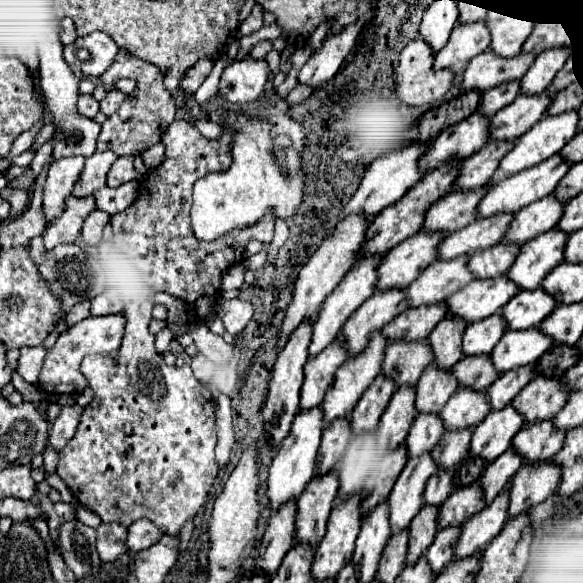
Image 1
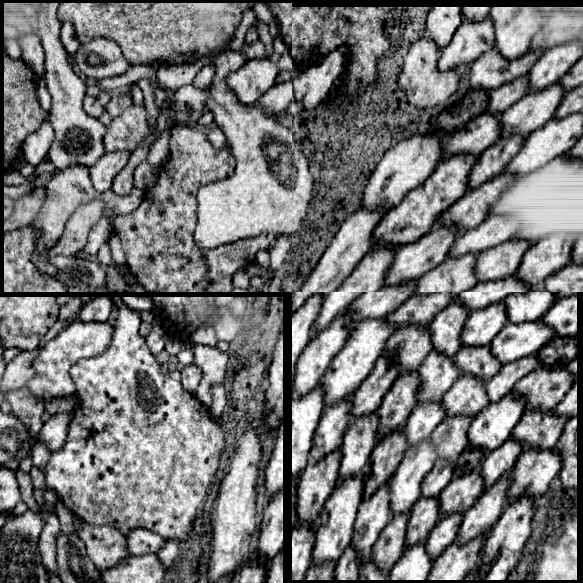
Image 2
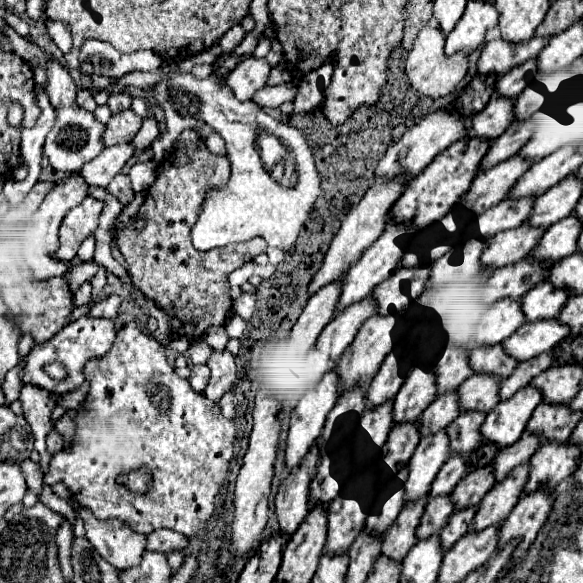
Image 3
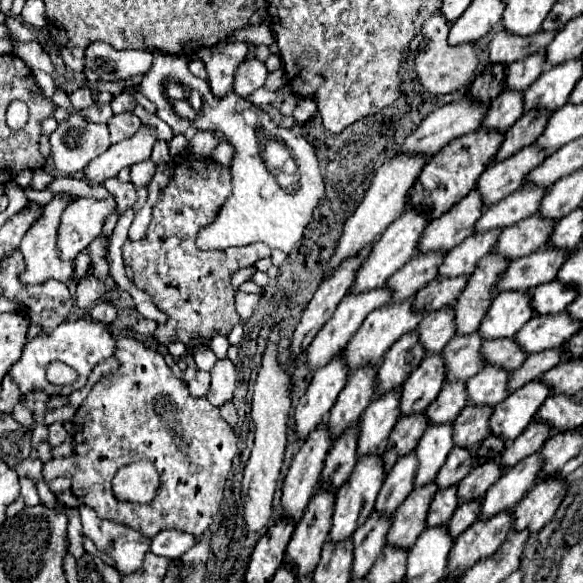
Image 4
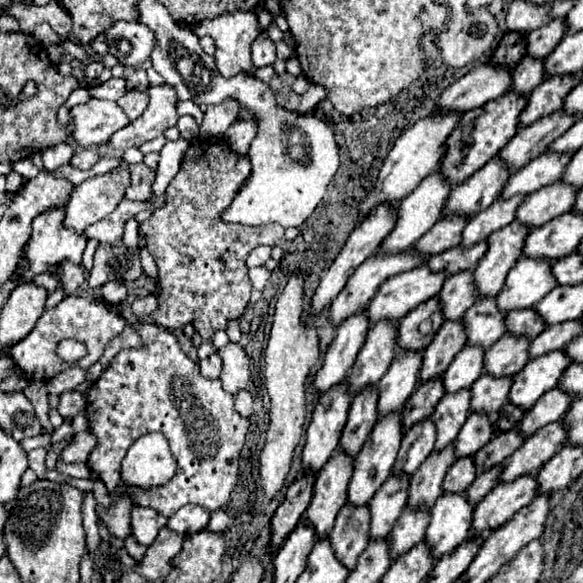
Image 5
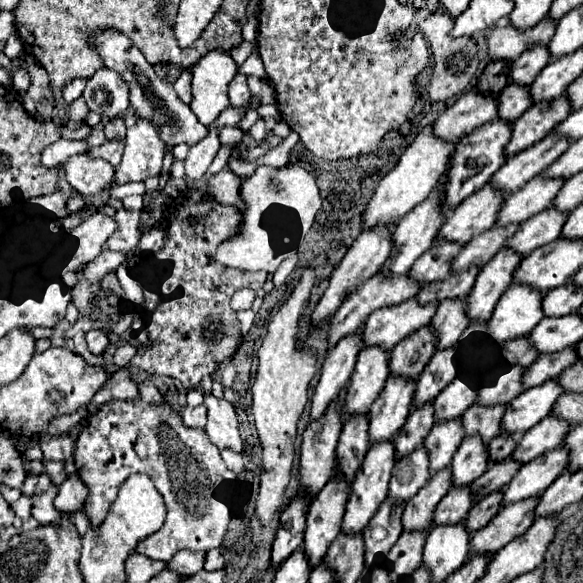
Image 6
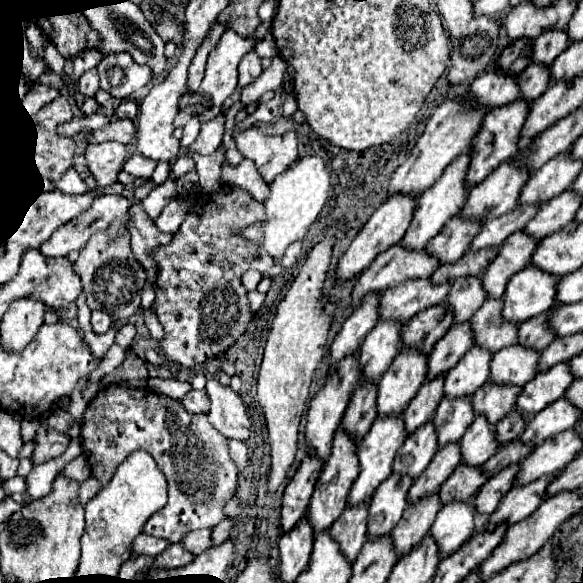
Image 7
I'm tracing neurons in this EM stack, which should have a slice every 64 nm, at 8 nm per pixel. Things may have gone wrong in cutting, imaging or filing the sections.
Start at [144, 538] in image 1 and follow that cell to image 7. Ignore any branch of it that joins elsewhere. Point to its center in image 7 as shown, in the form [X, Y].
[196, 542]

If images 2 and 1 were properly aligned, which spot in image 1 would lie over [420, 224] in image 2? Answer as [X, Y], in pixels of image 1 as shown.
[420, 217]

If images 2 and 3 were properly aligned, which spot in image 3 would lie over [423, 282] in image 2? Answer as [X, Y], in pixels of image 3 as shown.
[423, 275]

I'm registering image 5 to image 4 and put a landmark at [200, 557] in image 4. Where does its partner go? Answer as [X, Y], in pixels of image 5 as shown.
[212, 533]

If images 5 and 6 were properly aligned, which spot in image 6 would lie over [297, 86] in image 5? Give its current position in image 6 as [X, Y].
[275, 128]

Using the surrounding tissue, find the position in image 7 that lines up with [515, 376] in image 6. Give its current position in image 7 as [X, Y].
[519, 365]

